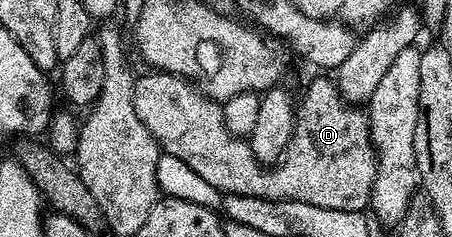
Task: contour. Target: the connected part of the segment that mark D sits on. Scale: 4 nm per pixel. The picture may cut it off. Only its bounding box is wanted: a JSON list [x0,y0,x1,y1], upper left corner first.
[133,69,377,212]

